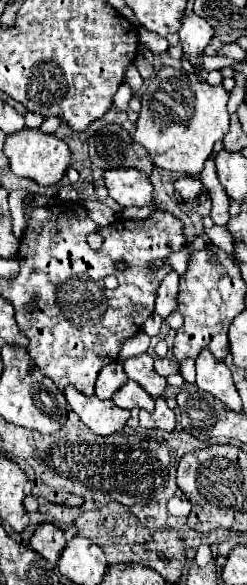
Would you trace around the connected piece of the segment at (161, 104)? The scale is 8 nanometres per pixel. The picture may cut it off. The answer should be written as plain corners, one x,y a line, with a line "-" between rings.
163,66
149,78
141,96
141,112
133,140
149,152
155,166
197,176
211,156
213,144
229,130
227,100
229,92
223,86
211,86
199,82
197,74

